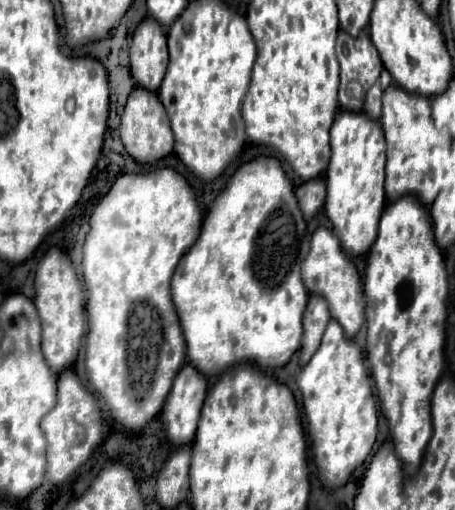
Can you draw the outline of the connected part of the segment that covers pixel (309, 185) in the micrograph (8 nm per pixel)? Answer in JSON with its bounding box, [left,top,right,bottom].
[295,176,325,220]

